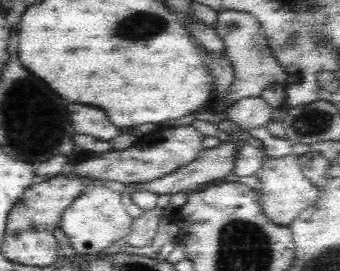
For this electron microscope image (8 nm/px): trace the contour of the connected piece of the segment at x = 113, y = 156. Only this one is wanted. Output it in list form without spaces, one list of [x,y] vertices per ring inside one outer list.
[[[188,124],[187,126],[176,126],[172,130],[165,130],[160,133],[164,139],[146,147],[146,149],[124,149],[124,151],[109,151],[99,154],[98,157],[90,161],[80,161],[80,165],[75,165],[71,172],[74,176],[97,179],[103,183],[142,183],[152,179],[162,178],[166,174],[173,173],[176,169],[194,161],[196,157],[204,150],[204,136]]]

